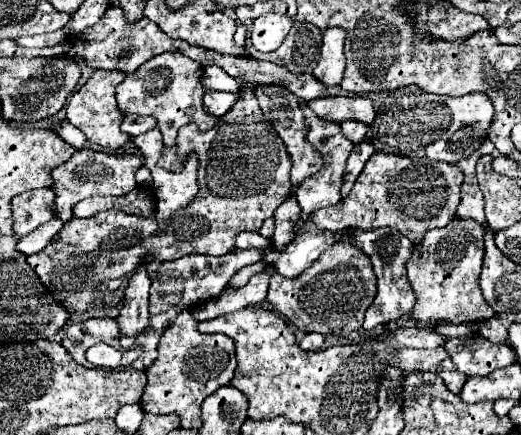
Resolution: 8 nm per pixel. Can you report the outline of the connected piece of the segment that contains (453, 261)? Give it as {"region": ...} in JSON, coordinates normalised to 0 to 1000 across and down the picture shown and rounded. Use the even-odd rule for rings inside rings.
{"region":[[[869,501],[869,510],[862,510],[854,524],[823,529],[812,543],[812,556],[797,561],[793,589],[781,602],[781,639],[800,676],[800,699],[789,717],[789,731],[816,745],[835,745],[843,736],[877,745],[935,736],[950,726],[916,653],[931,589],[931,533],[935,520],[904,501]]]}

